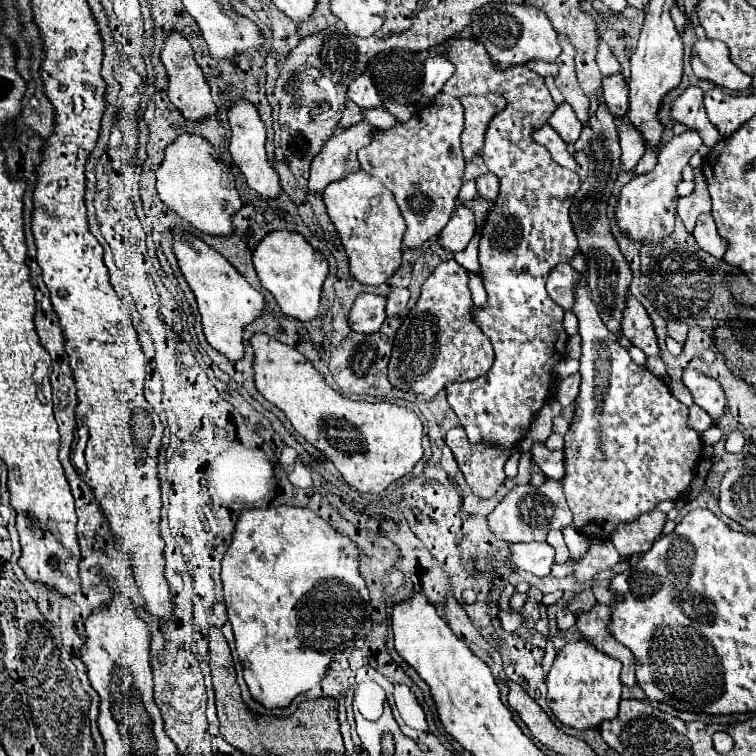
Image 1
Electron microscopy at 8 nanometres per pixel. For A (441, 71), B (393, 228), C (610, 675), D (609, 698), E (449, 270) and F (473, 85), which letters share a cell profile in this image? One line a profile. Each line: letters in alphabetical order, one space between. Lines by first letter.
A
B
C D
E
F

